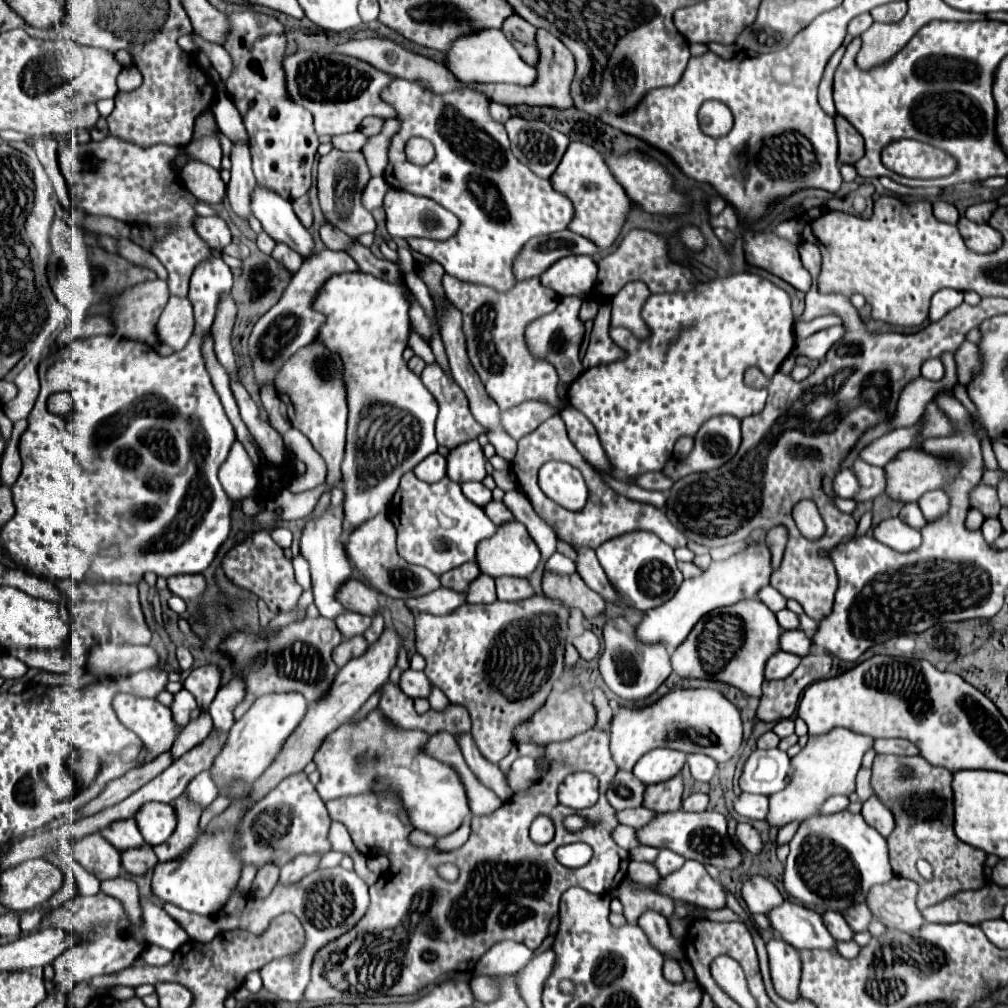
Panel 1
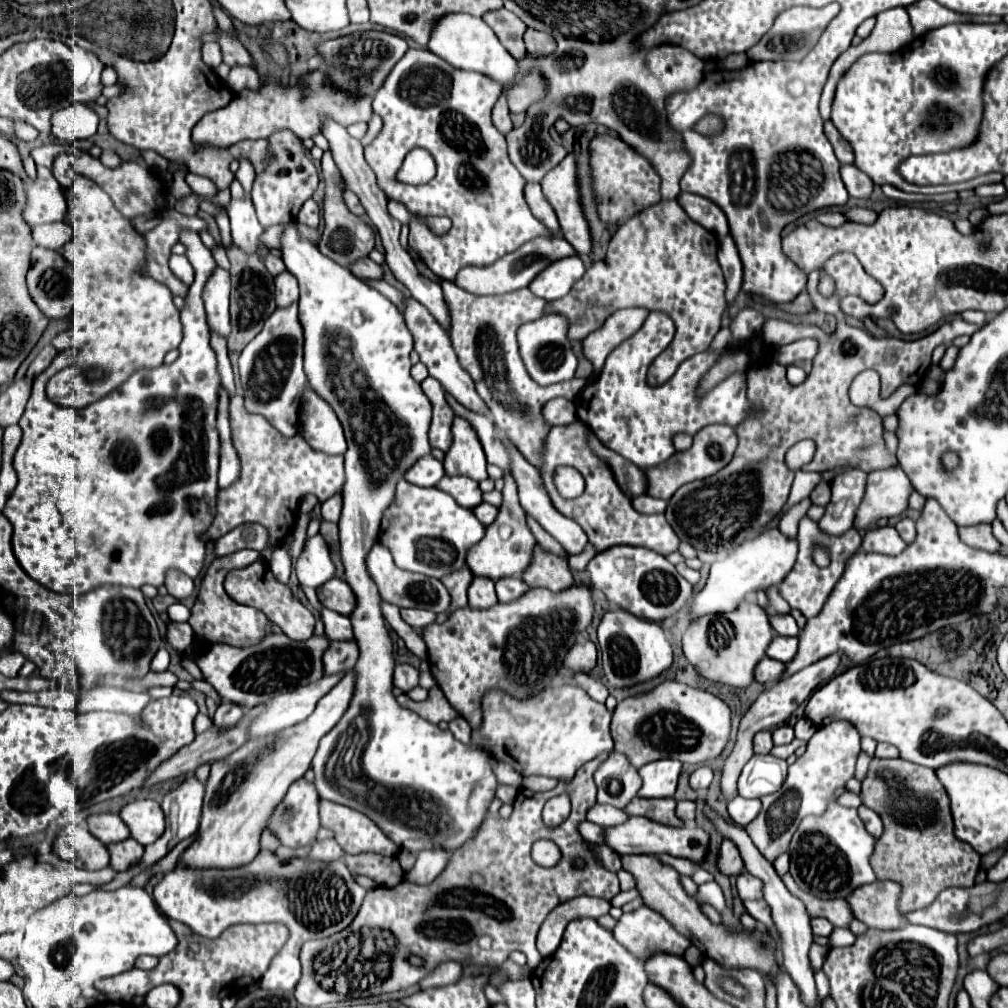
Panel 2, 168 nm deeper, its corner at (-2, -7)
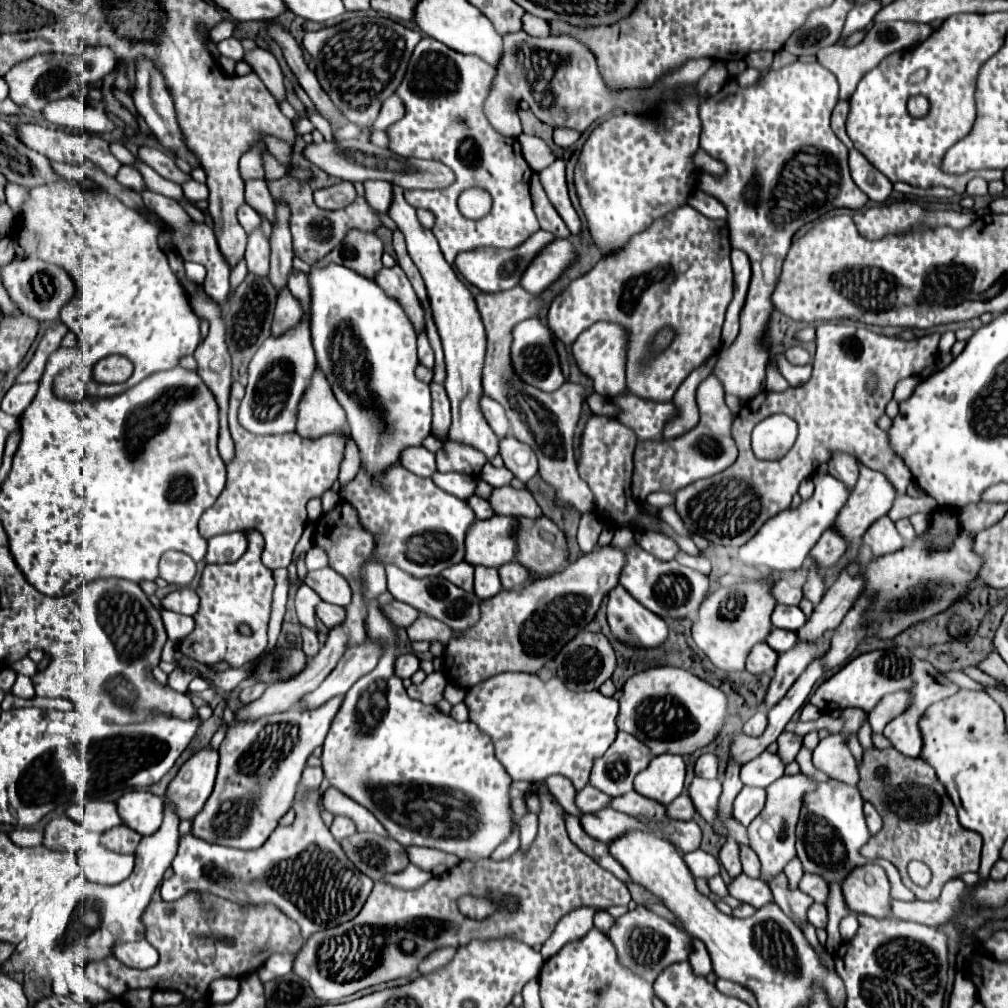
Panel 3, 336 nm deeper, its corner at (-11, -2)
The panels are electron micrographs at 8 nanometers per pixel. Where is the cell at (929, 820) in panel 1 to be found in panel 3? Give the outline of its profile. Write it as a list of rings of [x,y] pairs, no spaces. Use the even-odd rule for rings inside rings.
[[[872,748],[864,752],[864,760],[858,770],[858,790],[862,798],[870,800],[878,814],[884,818],[884,828],[862,848],[862,856],[870,860],[890,860],[900,870],[904,886],[916,894],[916,900],[936,900],[948,880],[960,878],[966,872],[978,872],[982,838],[980,834],[962,828],[958,822],[956,806],[938,780],[934,768],[926,760],[908,758],[894,748]],[[910,860],[922,860],[930,866],[932,882],[928,888],[920,888],[910,880],[906,872]]]

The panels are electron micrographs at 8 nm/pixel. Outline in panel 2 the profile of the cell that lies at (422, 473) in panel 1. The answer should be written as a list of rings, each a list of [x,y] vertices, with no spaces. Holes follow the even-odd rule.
[[[425,455],[417,459],[417,463],[405,473],[405,479],[419,487],[435,487],[443,475],[445,475],[443,463],[431,455]]]

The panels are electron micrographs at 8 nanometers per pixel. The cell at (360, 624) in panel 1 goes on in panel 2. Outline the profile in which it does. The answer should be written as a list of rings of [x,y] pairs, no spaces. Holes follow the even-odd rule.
[[[321,609],[321,621],[325,627],[325,637],[329,637],[331,641],[353,639],[353,629],[351,629],[349,617],[333,613],[329,609]]]

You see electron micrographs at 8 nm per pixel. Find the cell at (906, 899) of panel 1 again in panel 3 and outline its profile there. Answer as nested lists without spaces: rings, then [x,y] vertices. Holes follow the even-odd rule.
[[[880,866],[856,868],[842,882],[842,892],[852,912],[874,918],[890,916],[890,880]]]

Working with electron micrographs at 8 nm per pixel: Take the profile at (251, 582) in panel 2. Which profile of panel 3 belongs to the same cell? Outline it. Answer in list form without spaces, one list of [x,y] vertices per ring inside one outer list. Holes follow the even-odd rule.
[[[300,624],[300,636],[302,636],[302,650],[306,652],[306,656],[308,656],[308,658],[316,656],[318,648],[320,648],[316,630],[310,630],[310,628],[306,628],[304,624]]]

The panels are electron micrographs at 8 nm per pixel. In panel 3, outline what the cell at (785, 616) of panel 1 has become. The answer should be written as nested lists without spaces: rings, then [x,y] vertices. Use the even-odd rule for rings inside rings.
[[[778,604],[774,608],[774,614],[772,614],[772,624],[776,628],[796,632],[798,628],[802,628],[806,624],[806,616],[798,606],[782,606],[782,604]]]

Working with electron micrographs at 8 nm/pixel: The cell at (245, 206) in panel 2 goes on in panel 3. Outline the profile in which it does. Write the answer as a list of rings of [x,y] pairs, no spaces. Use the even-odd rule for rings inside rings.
[[[262,228],[252,230],[248,234],[248,246],[246,246],[246,264],[248,270],[258,276],[268,276],[268,256],[270,256],[270,244],[264,236]]]

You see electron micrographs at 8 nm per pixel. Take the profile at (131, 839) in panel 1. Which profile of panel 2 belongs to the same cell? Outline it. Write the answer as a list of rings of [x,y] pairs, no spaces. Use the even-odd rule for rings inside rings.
[[[97,813],[97,815],[89,815],[87,819],[87,827],[91,831],[91,835],[95,835],[101,843],[115,843],[115,841],[123,841],[129,839],[129,829],[127,825],[121,821],[119,815],[115,813]]]

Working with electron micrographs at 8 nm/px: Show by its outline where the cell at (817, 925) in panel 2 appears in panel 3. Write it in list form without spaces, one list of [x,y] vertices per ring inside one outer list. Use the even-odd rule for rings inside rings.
[[[814,904],[808,910],[808,922],[814,928],[826,928],[826,922],[828,922],[828,910],[826,910],[826,906],[824,904]]]

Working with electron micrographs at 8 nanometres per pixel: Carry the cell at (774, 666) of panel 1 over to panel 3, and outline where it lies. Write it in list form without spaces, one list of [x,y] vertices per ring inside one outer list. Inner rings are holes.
[[[758,644],[746,660],[746,670],[750,674],[770,674],[778,662],[778,654],[768,644]]]

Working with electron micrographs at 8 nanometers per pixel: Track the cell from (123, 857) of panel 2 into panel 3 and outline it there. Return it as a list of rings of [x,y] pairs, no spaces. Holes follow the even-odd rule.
[[[116,826],[114,830],[108,830],[102,834],[102,846],[106,846],[112,852],[130,854],[130,856],[136,854],[140,840],[142,840],[142,836],[128,826]]]

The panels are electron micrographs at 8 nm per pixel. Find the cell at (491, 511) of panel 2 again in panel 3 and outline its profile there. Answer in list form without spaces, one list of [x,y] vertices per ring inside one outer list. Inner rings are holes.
[[[472,496],[466,500],[472,508],[474,508],[474,514],[478,520],[486,520],[490,516],[494,516],[494,508],[490,506],[490,502],[486,498],[478,498],[478,496]]]

